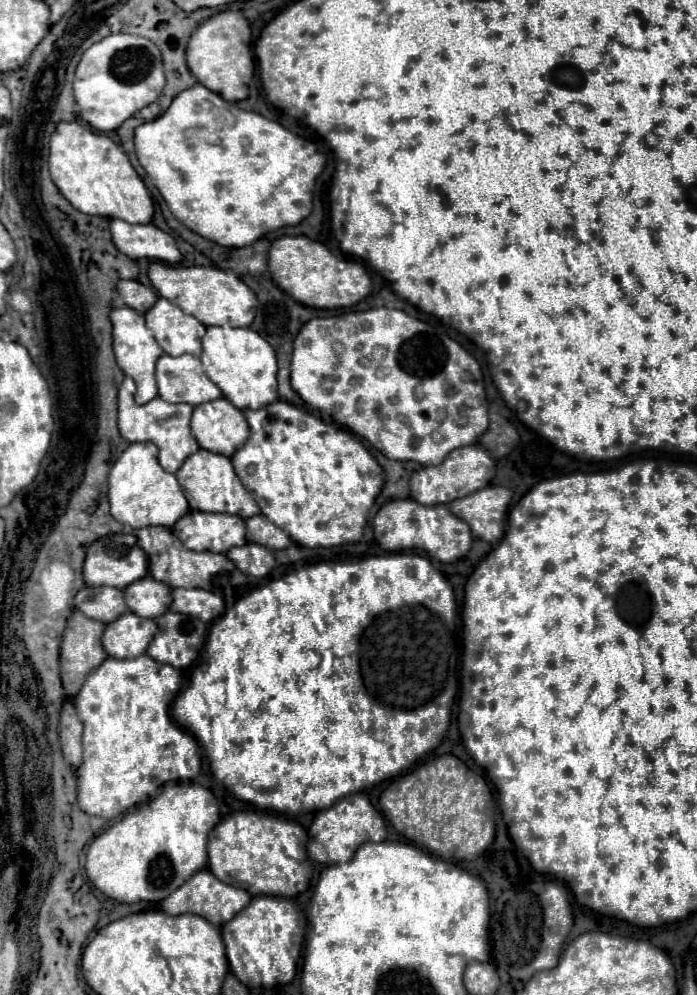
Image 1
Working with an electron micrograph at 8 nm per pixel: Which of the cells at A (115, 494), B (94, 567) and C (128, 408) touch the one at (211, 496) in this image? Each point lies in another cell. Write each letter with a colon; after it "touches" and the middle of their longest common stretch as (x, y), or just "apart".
A: touches (183, 490)
B: apart
C: touches (186, 458)

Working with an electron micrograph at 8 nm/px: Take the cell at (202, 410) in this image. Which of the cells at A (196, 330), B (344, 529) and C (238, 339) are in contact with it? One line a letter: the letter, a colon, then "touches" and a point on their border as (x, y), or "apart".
A: apart
B: touches (248, 435)
C: touches (232, 402)

